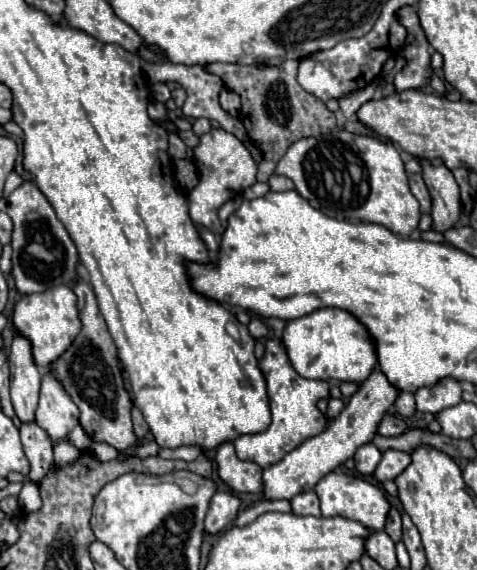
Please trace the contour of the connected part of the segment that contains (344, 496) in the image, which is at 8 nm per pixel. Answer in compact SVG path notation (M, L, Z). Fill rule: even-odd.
M329 472L327 476L323 476L317 486L315 486L315 494L319 496L321 502L321 514L325 518L331 516L341 516L341 518L349 518L349 520L357 520L361 524L365 524L371 530L383 530L385 526L385 516L389 512L389 502L383 494L383 490L371 482L367 482L361 476L349 476L343 472Z

